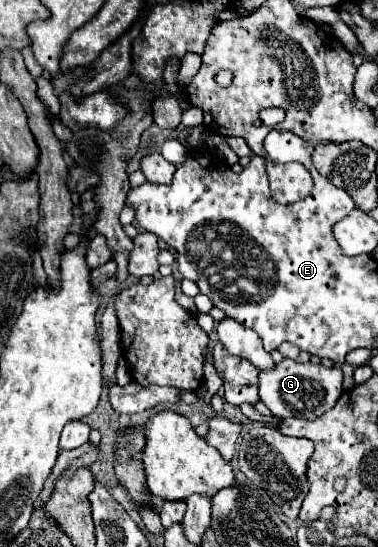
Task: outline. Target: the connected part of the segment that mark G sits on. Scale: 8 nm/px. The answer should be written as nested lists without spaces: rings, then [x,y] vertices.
[[[284,359],[274,369],[260,371],[260,399],[276,417],[316,419],[330,411],[342,395],[342,371],[338,367],[322,367],[314,363],[296,363]]]

